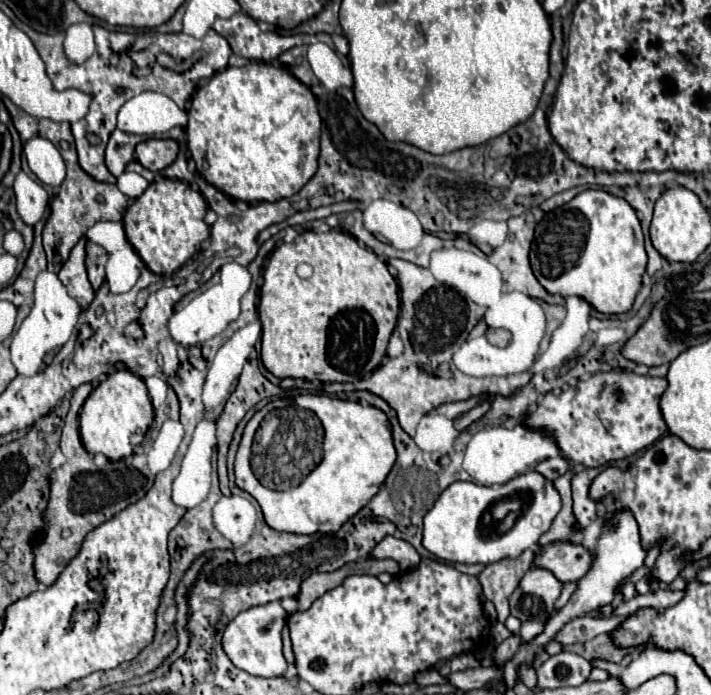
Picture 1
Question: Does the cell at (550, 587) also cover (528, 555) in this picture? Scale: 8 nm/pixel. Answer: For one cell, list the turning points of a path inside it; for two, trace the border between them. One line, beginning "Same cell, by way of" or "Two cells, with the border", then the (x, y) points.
Two cells, with the border (511, 615), (508, 598), (516, 590), (524, 574), (533, 567)

